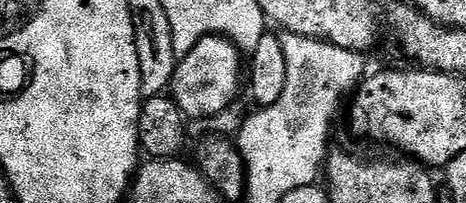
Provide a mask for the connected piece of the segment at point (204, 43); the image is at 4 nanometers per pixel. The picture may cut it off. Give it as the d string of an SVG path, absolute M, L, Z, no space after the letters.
M213 36L203 38L190 52L183 55L176 63L176 71L172 77L170 97L178 104L185 119L203 120L220 114L233 105L236 93L242 90L241 51L226 38Z

